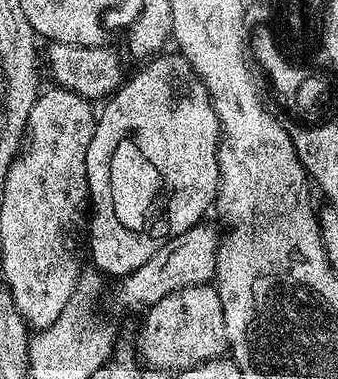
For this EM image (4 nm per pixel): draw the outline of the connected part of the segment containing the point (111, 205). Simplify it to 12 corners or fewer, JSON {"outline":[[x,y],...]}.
{"outline":[[178,52],[102,103],[94,269],[121,280],[200,225],[219,121]]}

